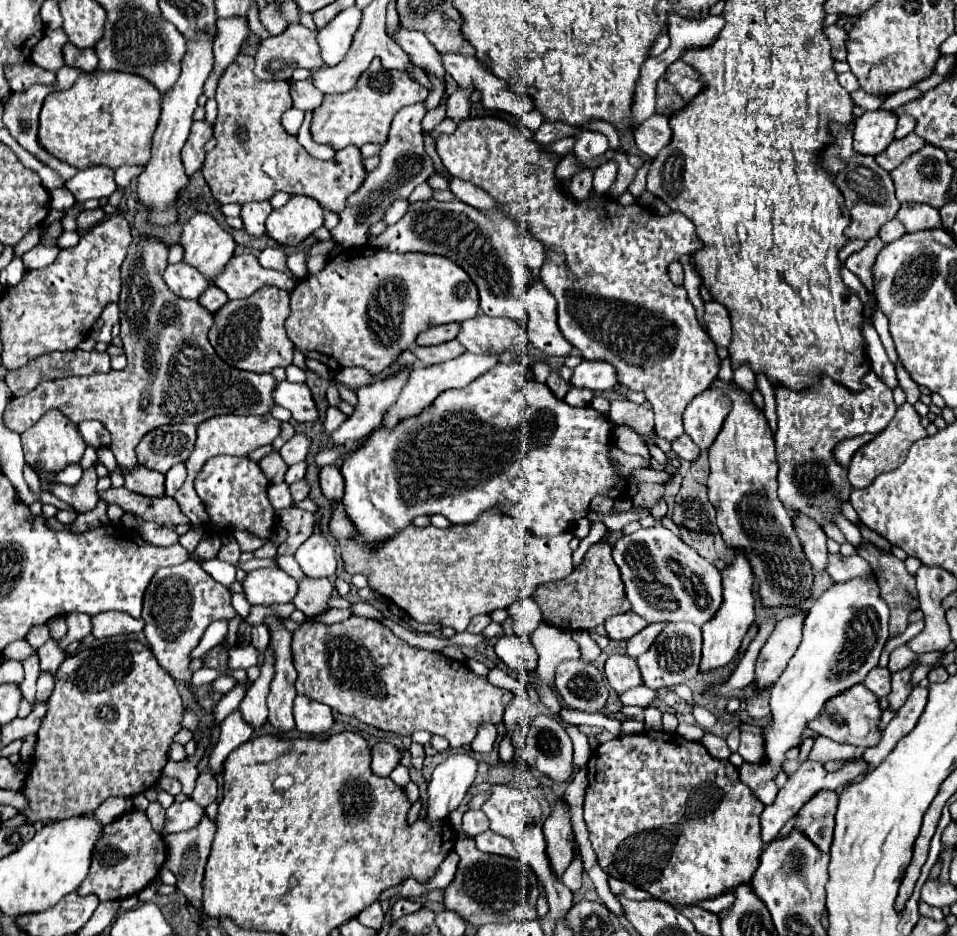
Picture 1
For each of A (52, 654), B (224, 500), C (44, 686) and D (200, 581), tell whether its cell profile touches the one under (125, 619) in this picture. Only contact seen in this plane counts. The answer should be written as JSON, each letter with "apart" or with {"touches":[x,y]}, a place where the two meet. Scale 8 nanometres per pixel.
{"A":"apart","B":"apart","C":"apart","D":{"touches":[144,623]}}

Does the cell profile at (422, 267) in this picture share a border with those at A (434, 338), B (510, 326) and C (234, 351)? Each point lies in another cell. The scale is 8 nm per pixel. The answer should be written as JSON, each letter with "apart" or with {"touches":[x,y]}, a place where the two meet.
{"A":{"touches":[433,326]},"B":{"touches":[470,317]},"C":{"touches":[286,319]}}

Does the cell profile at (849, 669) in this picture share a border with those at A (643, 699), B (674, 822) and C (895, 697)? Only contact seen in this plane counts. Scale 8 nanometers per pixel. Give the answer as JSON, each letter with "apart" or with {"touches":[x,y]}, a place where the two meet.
{"A":"apart","B":{"touches":[750,788]},"C":"apart"}

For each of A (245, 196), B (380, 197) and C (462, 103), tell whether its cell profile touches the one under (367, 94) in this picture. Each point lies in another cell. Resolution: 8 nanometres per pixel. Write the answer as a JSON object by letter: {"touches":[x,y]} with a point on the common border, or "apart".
{"A":{"touches":[349,146]},"B":{"touches":[395,114]},"C":"apart"}

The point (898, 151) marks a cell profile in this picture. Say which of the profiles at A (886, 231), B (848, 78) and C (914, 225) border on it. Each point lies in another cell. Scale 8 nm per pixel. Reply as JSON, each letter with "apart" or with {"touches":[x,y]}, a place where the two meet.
{"A":"apart","B":"apart","C":"apart"}

